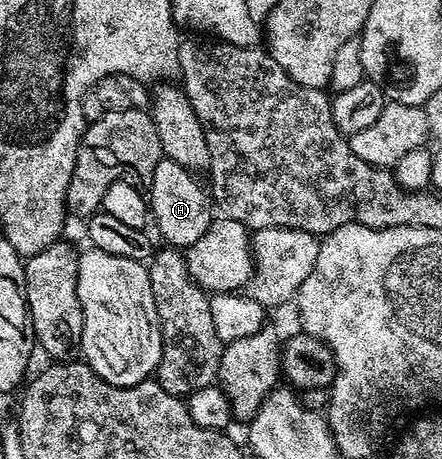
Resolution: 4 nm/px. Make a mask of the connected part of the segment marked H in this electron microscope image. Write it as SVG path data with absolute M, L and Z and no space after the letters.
M162 157L161 162L155 164L155 172L147 184L148 213L152 225L157 225L158 232L173 248L195 244L195 240L207 232L215 217L210 191L204 185L201 187L193 178L196 178L194 171L183 168L175 160Z

